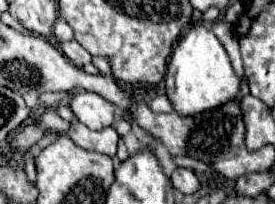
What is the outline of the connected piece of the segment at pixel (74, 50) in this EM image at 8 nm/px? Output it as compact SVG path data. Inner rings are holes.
M70 40L70 42L54 42L60 50L62 50L62 54L74 64L74 66L78 66L78 68L82 68L84 64L88 64L90 60L92 60L92 56L76 42L76 40Z

